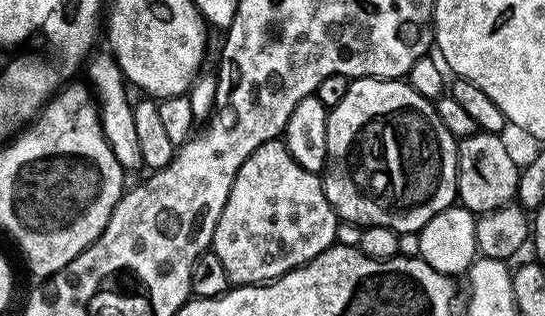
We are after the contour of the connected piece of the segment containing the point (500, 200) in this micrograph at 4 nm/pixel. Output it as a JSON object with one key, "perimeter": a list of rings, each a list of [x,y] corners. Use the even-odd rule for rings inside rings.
{"perimeter":[[[476,130],[475,134],[458,140],[457,146],[457,199],[462,206],[480,217],[516,198],[521,169],[508,156],[499,133]]]}

